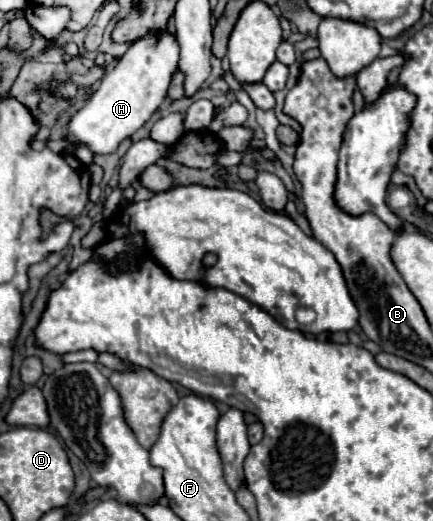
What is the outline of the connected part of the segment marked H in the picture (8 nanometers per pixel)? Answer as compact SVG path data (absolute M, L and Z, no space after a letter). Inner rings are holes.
M152 31L136 39L120 57L114 71L102 77L98 91L90 97L68 125L68 139L88 145L94 153L112 153L116 147L136 133L162 105L170 89L172 77L178 71L180 47L170 31Z

